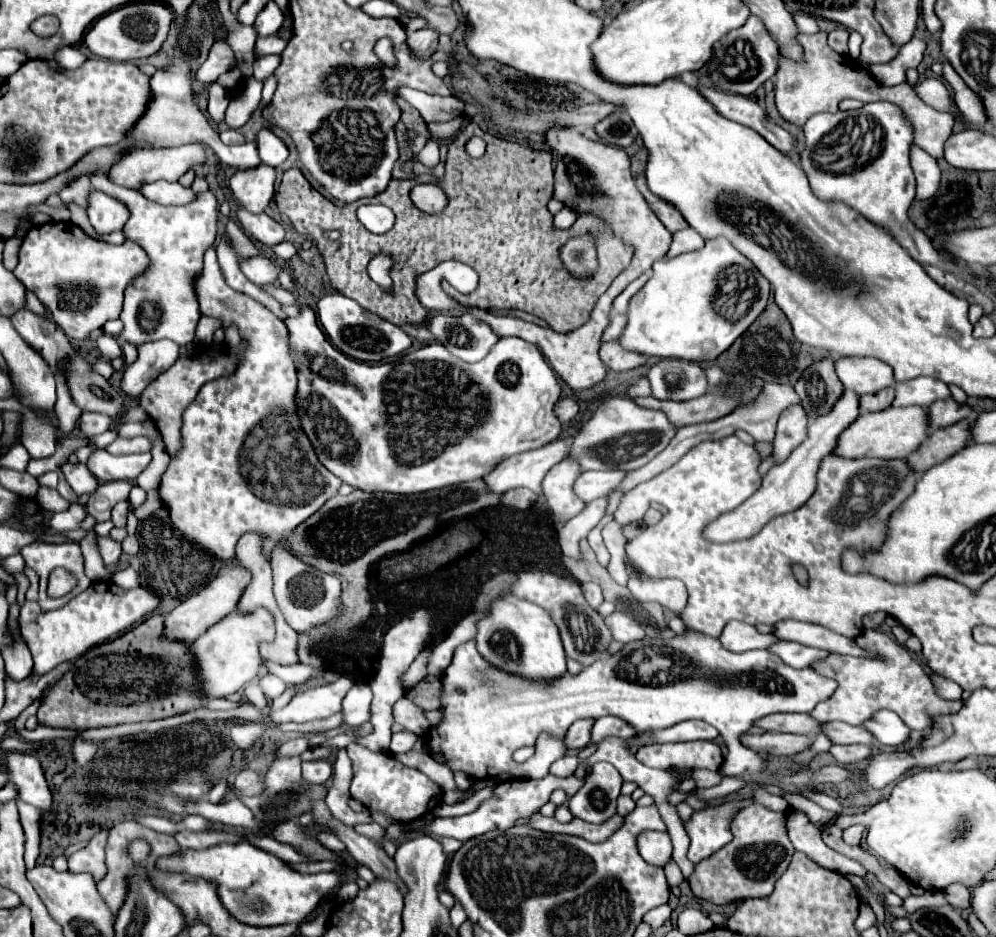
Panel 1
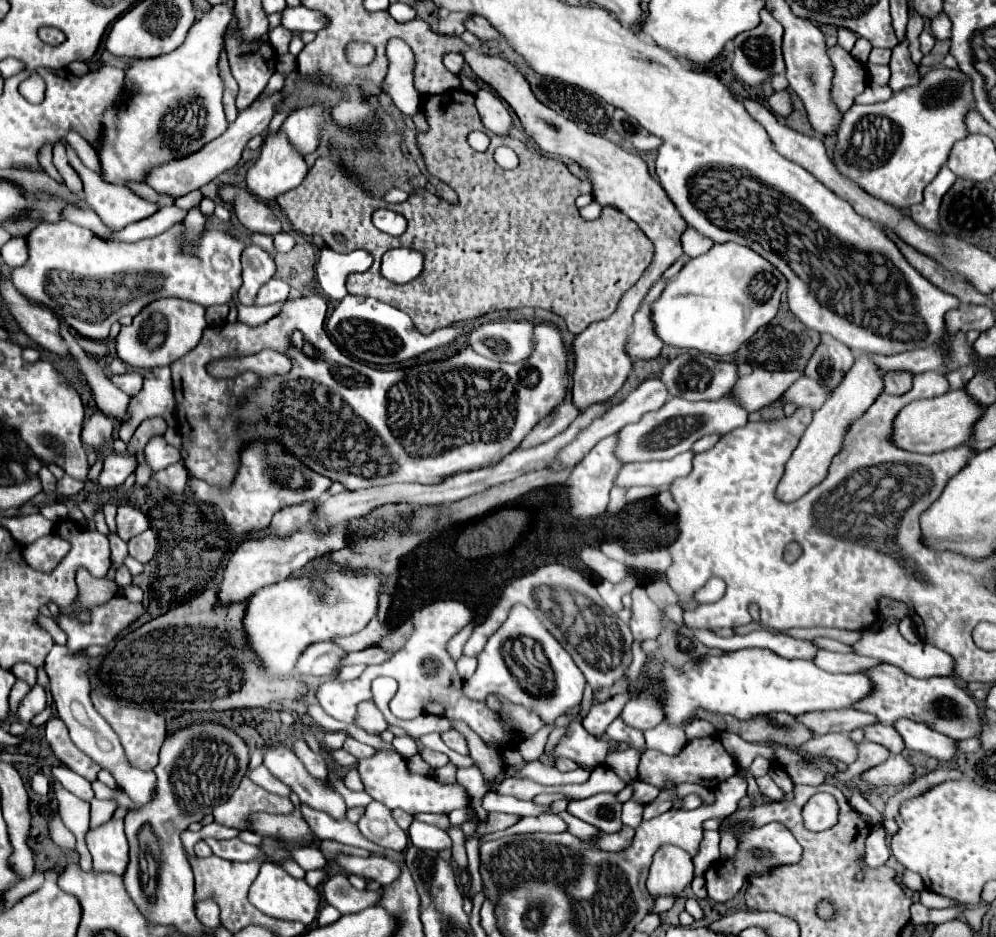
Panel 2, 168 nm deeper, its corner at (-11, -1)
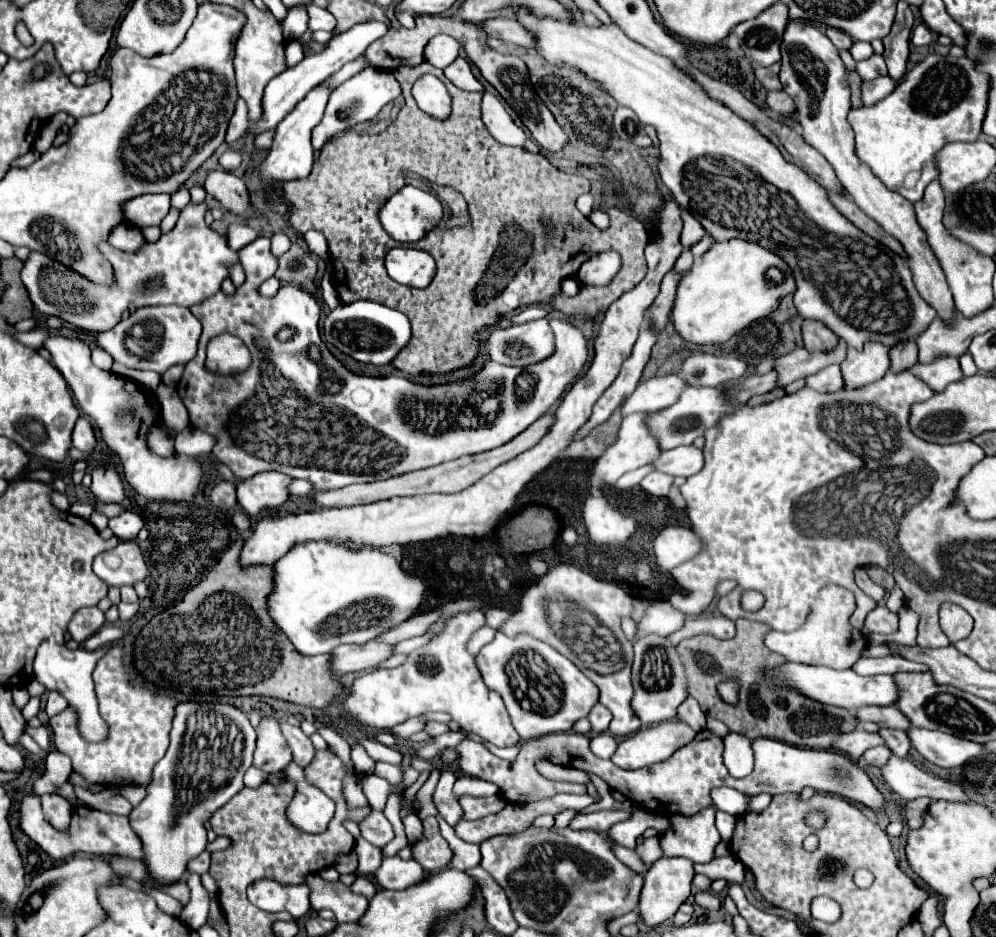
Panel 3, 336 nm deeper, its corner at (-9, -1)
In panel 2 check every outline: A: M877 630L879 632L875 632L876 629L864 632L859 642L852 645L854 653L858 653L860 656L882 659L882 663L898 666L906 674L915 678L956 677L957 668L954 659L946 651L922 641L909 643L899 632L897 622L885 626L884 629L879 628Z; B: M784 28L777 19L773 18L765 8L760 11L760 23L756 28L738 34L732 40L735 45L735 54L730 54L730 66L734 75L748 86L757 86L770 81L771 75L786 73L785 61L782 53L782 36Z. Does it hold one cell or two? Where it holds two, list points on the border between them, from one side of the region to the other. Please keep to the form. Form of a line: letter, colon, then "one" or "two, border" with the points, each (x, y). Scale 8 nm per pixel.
A: one
B: one

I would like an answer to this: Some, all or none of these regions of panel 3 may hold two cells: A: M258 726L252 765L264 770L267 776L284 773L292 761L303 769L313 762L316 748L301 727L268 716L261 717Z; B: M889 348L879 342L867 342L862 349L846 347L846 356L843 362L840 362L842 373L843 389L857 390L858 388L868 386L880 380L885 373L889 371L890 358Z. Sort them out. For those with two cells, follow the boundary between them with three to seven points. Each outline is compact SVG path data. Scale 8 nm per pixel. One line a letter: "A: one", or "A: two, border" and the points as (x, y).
A: two, border (279, 722), (280, 731), (291, 750), (293, 760)
B: one

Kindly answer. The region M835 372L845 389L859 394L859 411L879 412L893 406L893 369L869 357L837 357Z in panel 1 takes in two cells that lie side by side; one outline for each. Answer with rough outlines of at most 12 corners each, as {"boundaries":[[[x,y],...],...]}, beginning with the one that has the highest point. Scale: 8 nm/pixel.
{"boundaries":[[[837,357],[843,387],[859,396],[895,386],[874,358]],[[895,386],[859,396],[862,413],[893,406]]]}

